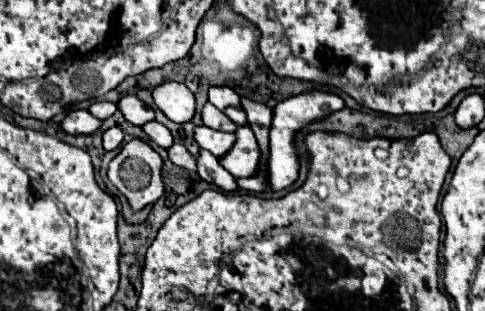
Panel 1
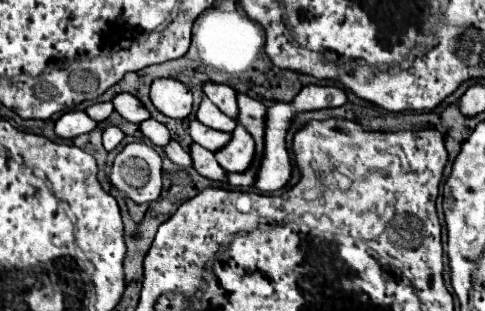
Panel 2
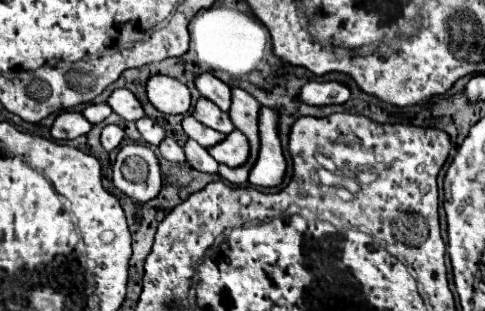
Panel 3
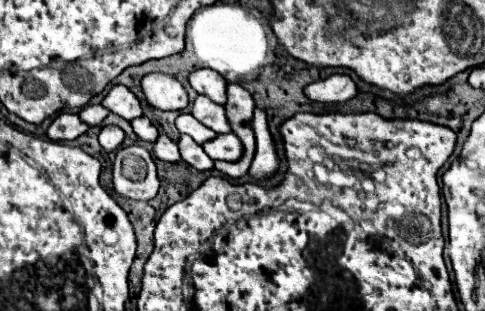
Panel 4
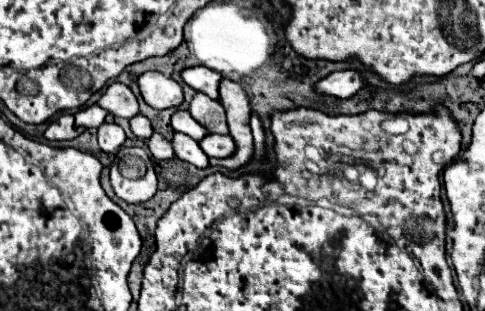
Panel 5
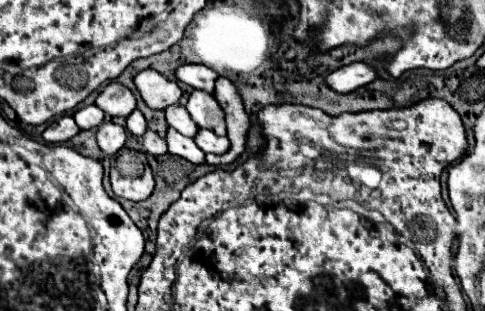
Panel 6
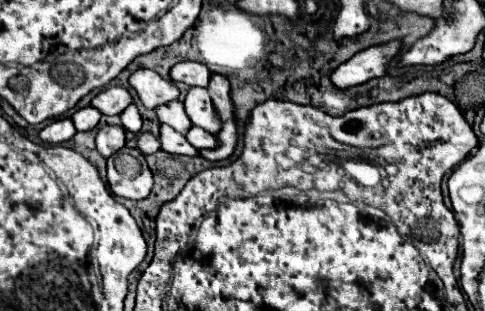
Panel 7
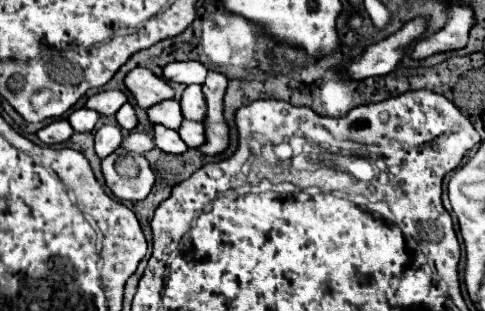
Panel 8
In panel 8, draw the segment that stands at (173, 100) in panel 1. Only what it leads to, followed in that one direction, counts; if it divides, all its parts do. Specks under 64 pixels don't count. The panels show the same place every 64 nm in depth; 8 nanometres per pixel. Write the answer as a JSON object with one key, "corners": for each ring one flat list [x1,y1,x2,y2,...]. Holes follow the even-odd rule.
{"corners":[[134,68,126,76,124,82,126,82,128,90,132,92,132,96,136,98,138,106,144,108,144,110,158,104,158,102,174,98,172,86,164,78,158,78,148,68]]}

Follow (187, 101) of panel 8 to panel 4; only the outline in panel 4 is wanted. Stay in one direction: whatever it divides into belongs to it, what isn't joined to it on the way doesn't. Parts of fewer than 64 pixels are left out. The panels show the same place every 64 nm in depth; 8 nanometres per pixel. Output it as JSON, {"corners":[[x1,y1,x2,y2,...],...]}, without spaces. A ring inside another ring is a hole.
{"corners":[[198,96,192,104,192,116,202,122,204,126,212,128,218,134,226,134,230,132,230,124,226,120,226,112,222,106,218,106,216,102,208,100,206,96]]}

